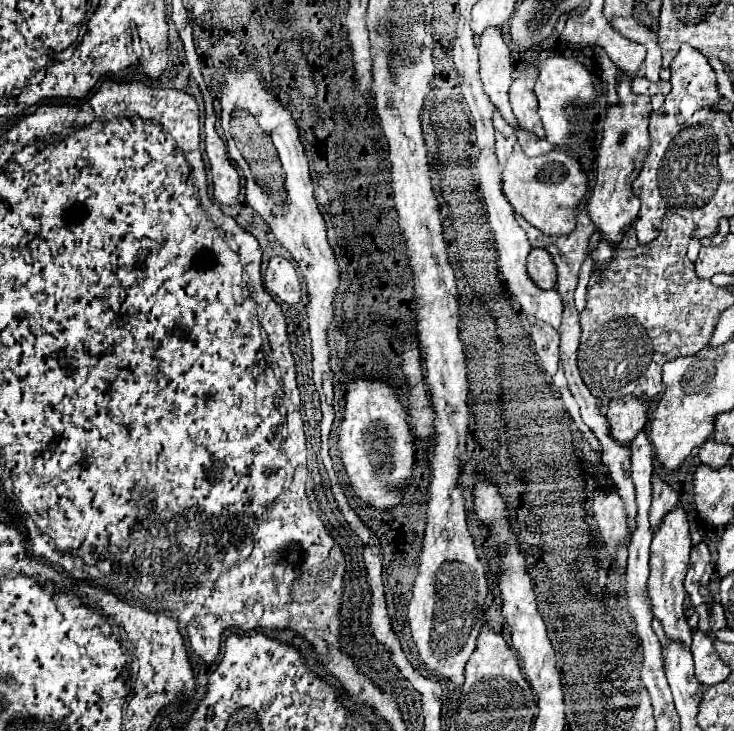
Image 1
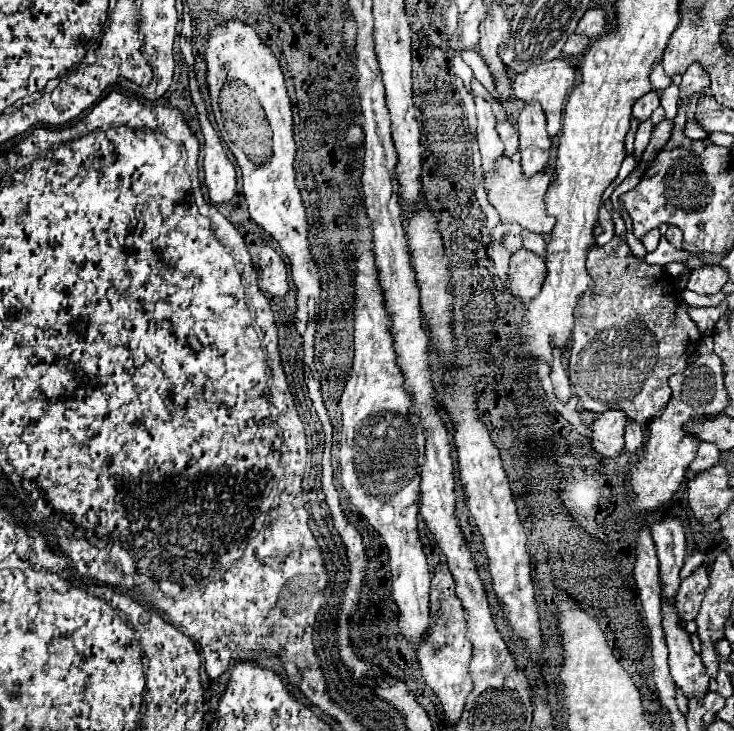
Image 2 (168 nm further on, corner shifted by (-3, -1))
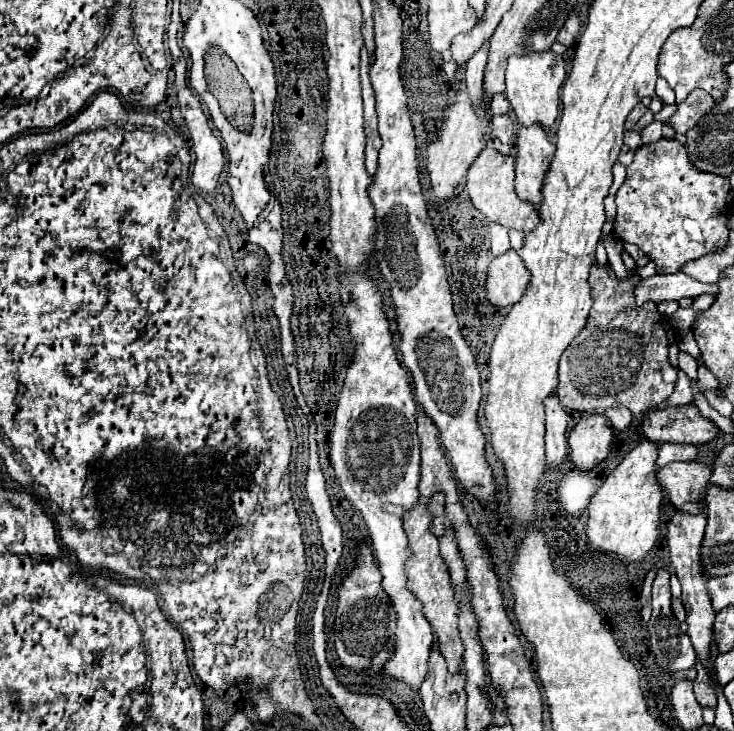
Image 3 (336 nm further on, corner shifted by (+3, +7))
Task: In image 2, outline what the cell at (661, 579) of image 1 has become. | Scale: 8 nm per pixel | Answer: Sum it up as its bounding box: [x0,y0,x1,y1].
[663,602,709,700]

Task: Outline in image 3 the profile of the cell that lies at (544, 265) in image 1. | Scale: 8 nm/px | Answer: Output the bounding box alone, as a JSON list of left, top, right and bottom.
[487,248,531,306]

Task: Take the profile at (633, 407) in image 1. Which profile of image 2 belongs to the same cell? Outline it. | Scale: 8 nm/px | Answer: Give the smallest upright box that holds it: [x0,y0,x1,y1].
[591,410,627,458]

